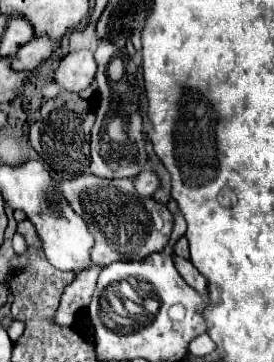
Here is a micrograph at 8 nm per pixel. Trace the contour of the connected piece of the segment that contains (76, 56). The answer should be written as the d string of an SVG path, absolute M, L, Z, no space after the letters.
M83 49L83 51L77 51L77 53L67 53L55 73L53 73L53 81L67 89L67 91L83 91L91 85L91 81L95 79L95 59L93 59L93 53L89 49Z

